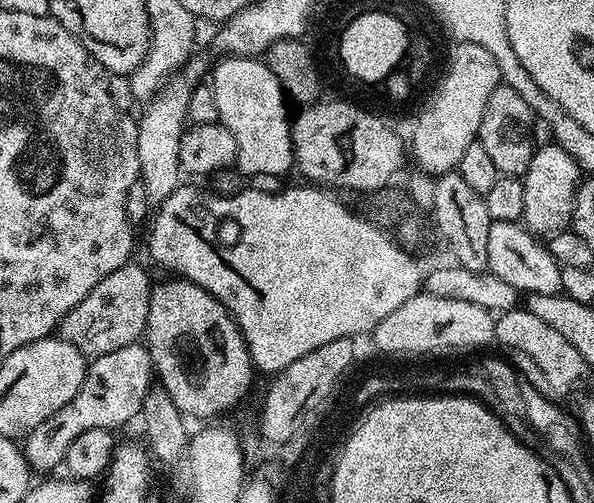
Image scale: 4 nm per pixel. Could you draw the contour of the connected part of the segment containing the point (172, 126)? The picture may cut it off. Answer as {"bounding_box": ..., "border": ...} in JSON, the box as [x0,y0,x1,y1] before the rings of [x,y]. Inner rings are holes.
{"bounding_box":[135,57,207,204],"border":[[[190,57],[180,71],[165,83],[165,87],[144,103],[142,110],[145,111],[137,122],[135,166],[139,171],[139,181],[147,188],[147,196],[153,204],[167,200],[167,196],[171,196],[171,192],[177,190],[183,178],[181,138],[187,129],[187,100],[191,100],[195,83],[204,79],[207,74],[204,60],[197,57]]]}

